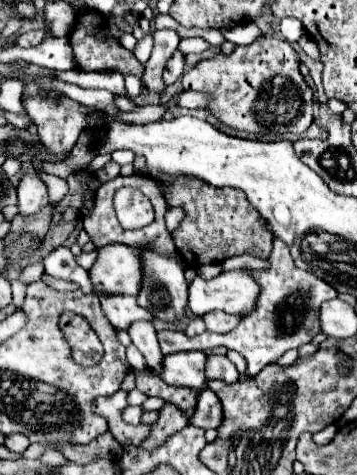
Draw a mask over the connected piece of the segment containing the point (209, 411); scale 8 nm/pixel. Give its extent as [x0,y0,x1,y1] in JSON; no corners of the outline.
[190,389,222,429]

